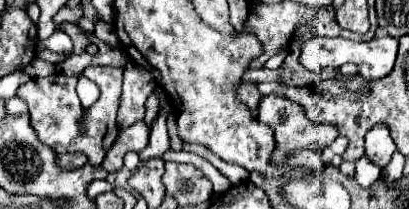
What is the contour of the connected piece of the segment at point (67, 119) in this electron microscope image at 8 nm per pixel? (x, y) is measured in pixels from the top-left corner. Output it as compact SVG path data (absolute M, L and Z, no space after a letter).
M89 66L83 70L83 76L93 80L101 90L99 100L87 110L81 106L81 100L75 90L77 78L69 78L57 72L47 78L29 80L17 90L17 96L27 102L33 130L37 132L43 144L51 146L55 152L81 152L87 156L89 164L101 166L107 150L113 146L119 132L115 122L115 112L121 96L123 70L109 66Z

